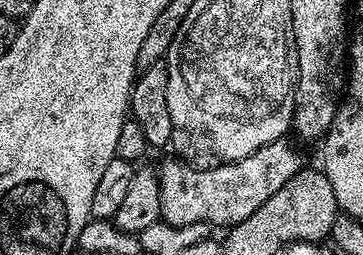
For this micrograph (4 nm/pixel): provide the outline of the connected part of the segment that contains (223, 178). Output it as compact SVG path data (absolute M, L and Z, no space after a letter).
M288 138L276 139L238 163L218 167L193 167L180 157L163 160L161 167L156 168L161 219L175 227L201 222L222 229L247 221L259 205L271 201L271 197L303 169L300 153L289 142Z

